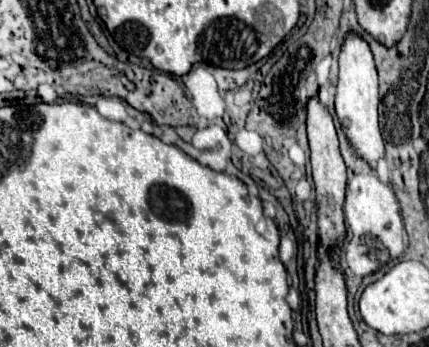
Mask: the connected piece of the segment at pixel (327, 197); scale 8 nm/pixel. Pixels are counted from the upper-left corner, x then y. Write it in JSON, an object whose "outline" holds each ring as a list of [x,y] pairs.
{"outline":[[[312,96],[306,104],[308,110],[308,140],[312,150],[312,178],[316,186],[316,212],[318,212],[318,230],[320,230],[320,242],[324,248],[332,248],[338,244],[340,238],[344,238],[344,188],[346,188],[346,166],[340,154],[338,136],[334,128],[334,118],[330,110],[320,102],[318,96]]]}

